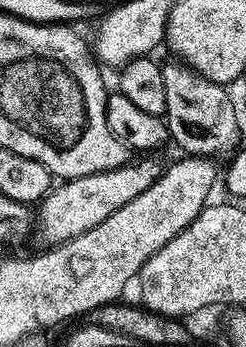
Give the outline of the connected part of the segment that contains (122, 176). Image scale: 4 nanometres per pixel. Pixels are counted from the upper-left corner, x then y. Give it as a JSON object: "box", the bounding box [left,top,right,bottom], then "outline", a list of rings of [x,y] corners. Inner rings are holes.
{"box":[36,160,163,242],"outline":[[[131,160],[115,169],[105,169],[83,177],[71,177],[65,183],[55,184],[41,200],[40,208],[42,210],[39,211],[38,215],[36,213],[37,220],[38,217],[42,220],[43,231],[50,237],[58,237],[54,239],[59,242],[70,241],[76,235],[84,235],[92,227],[104,223],[104,219],[108,219],[108,215],[120,211],[120,207],[124,207],[124,203],[132,203],[132,199],[136,199],[136,195],[148,191],[148,187],[152,187],[152,183],[156,183],[161,177],[163,166],[157,165],[154,161],[133,161]]]}

